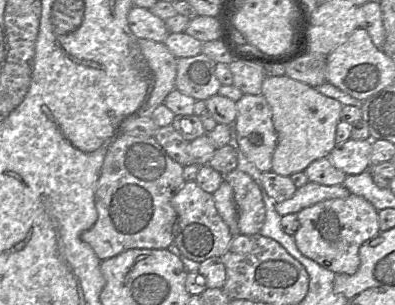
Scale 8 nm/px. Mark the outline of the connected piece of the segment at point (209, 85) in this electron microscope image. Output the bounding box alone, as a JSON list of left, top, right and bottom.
[175,53,221,101]

